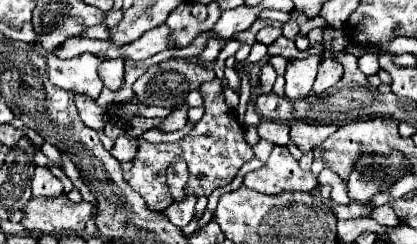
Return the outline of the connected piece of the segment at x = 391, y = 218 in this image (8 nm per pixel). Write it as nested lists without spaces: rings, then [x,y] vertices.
[[[387,204],[377,207],[370,217],[374,218],[380,225],[386,227],[396,226],[400,223],[394,210]]]

